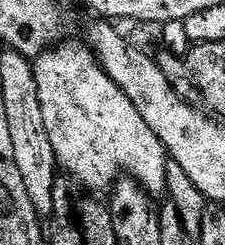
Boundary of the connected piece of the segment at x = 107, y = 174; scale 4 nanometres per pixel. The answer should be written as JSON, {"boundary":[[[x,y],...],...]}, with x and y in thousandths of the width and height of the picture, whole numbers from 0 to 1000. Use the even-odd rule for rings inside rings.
{"boundary":[[[258,171],[222,192],[218,204],[191,212],[173,237],[142,245],[156,351],[173,363],[173,433],[191,461],[191,527],[209,527],[209,559],[227,559],[227,592],[244,608],[258,686],[329,747],[356,755],[396,788],[449,788],[431,780],[480,784],[524,731],[569,722],[609,735],[671,804],[729,800],[738,792],[733,747],[742,739],[742,682],[756,645],[729,592],[707,576],[707,559],[689,559],[689,543],[671,543],[671,527],[653,514],[653,494],[636,494],[636,478],[618,478],[618,445],[600,445],[600,429],[582,429],[582,396],[564,396],[564,380],[547,380],[547,363],[529,363],[529,347],[511,347],[511,331],[493,331],[493,314],[476,314],[476,298],[449,278],[449,261],[431,253],[427,237],[373,188],[360,188],[364,196],[338,192],[324,176],[289,171]]]}

